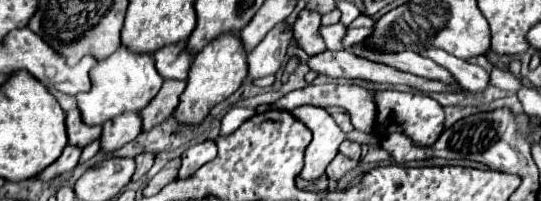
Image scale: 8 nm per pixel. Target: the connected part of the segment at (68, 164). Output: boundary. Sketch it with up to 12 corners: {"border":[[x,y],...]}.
{"border":[[68,144],[54,164],[38,176],[50,180],[78,164],[82,148]]}

